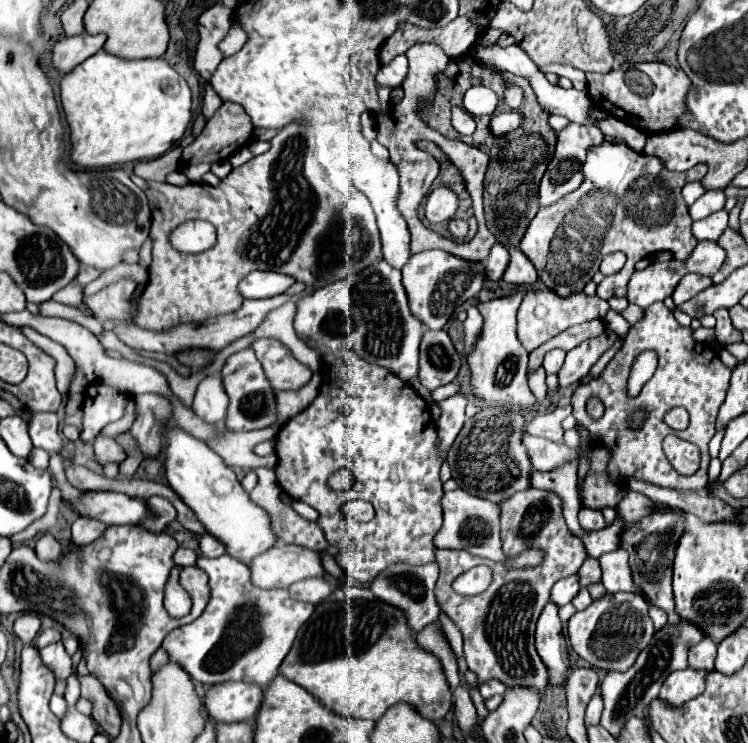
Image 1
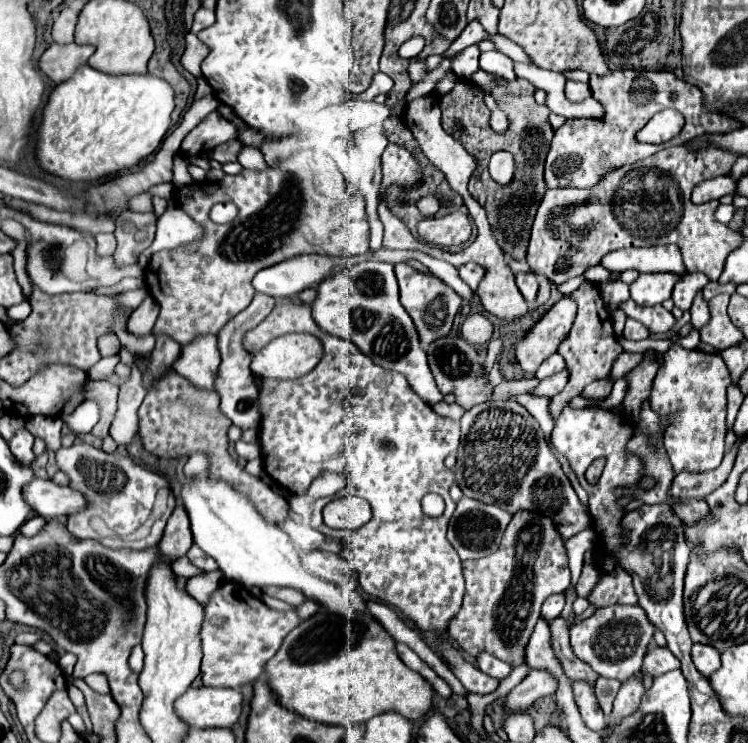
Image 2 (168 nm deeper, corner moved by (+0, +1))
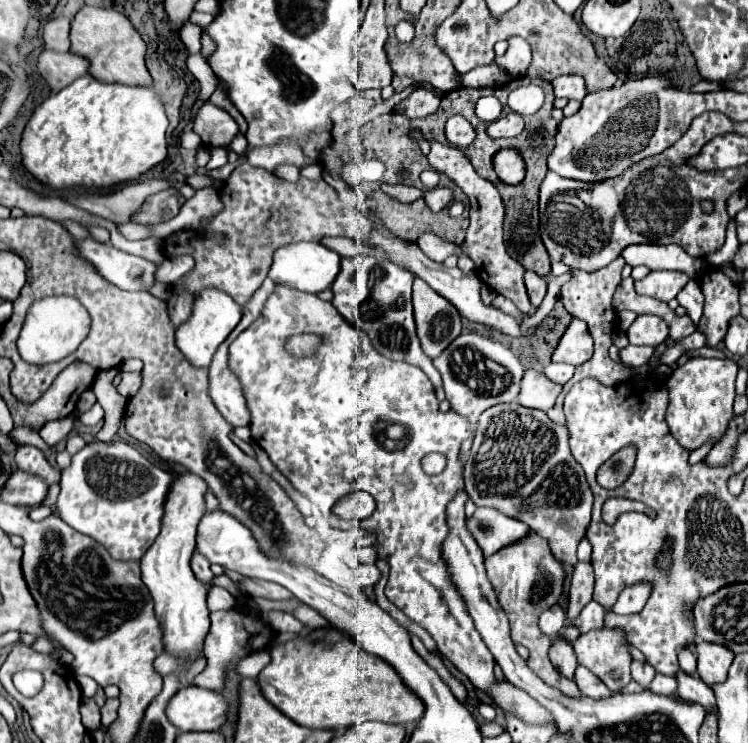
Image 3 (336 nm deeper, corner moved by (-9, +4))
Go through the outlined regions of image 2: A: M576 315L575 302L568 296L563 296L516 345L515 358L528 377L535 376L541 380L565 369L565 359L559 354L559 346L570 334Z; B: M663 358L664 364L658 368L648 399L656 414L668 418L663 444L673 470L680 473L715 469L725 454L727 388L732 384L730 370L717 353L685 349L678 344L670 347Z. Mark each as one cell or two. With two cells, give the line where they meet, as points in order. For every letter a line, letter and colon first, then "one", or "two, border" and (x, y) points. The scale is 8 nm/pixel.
A: two, border (558, 352), (550, 354), (535, 370), (535, 375)
B: one

